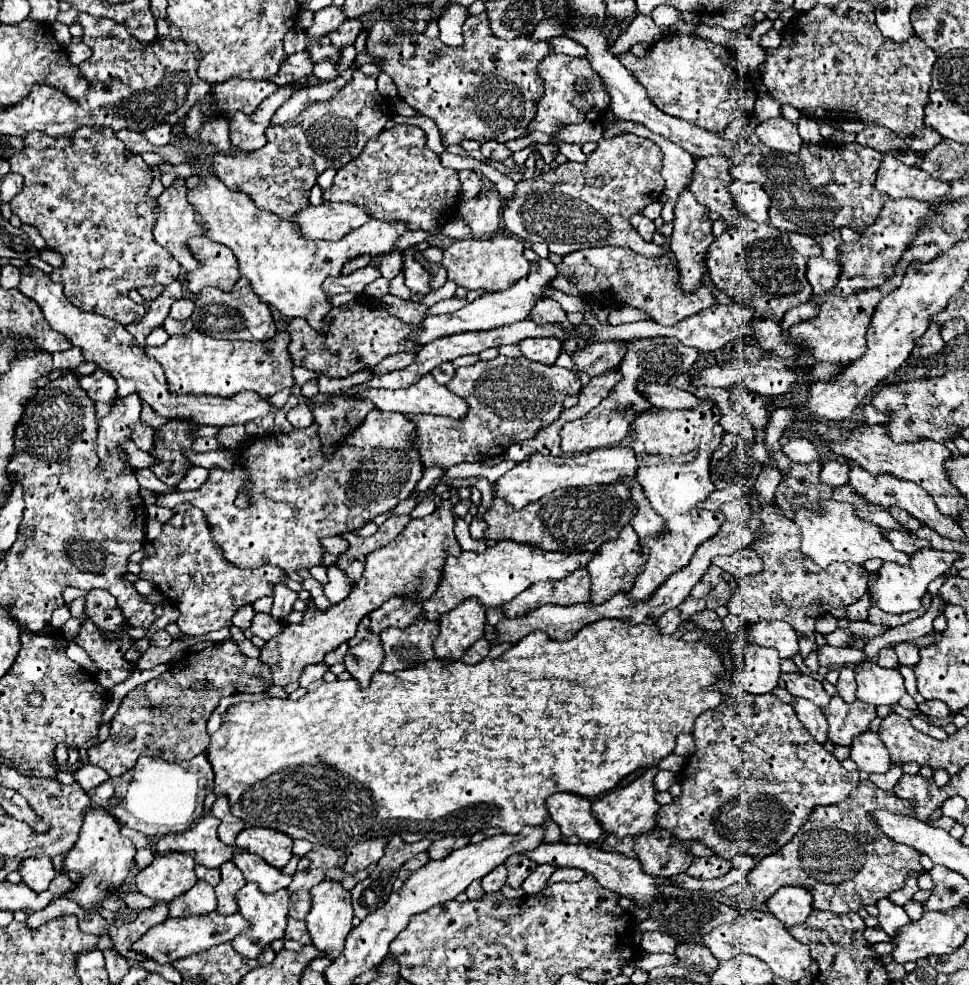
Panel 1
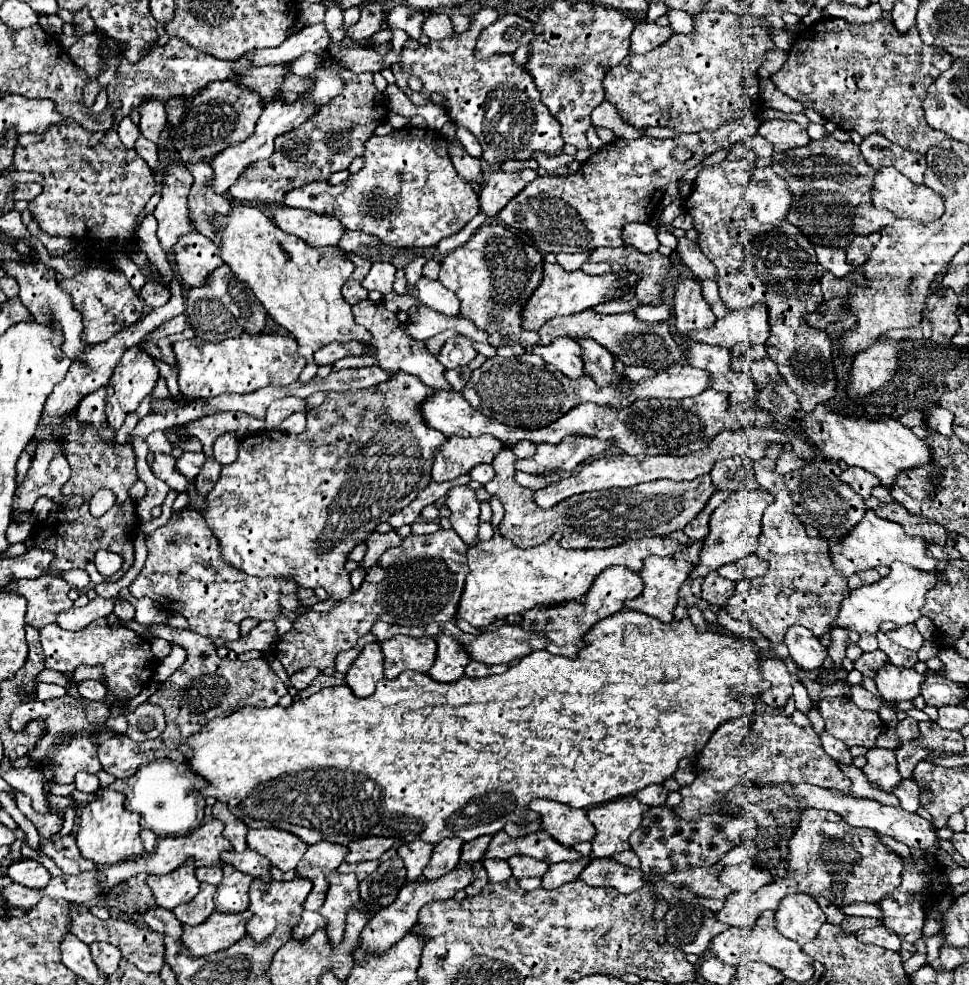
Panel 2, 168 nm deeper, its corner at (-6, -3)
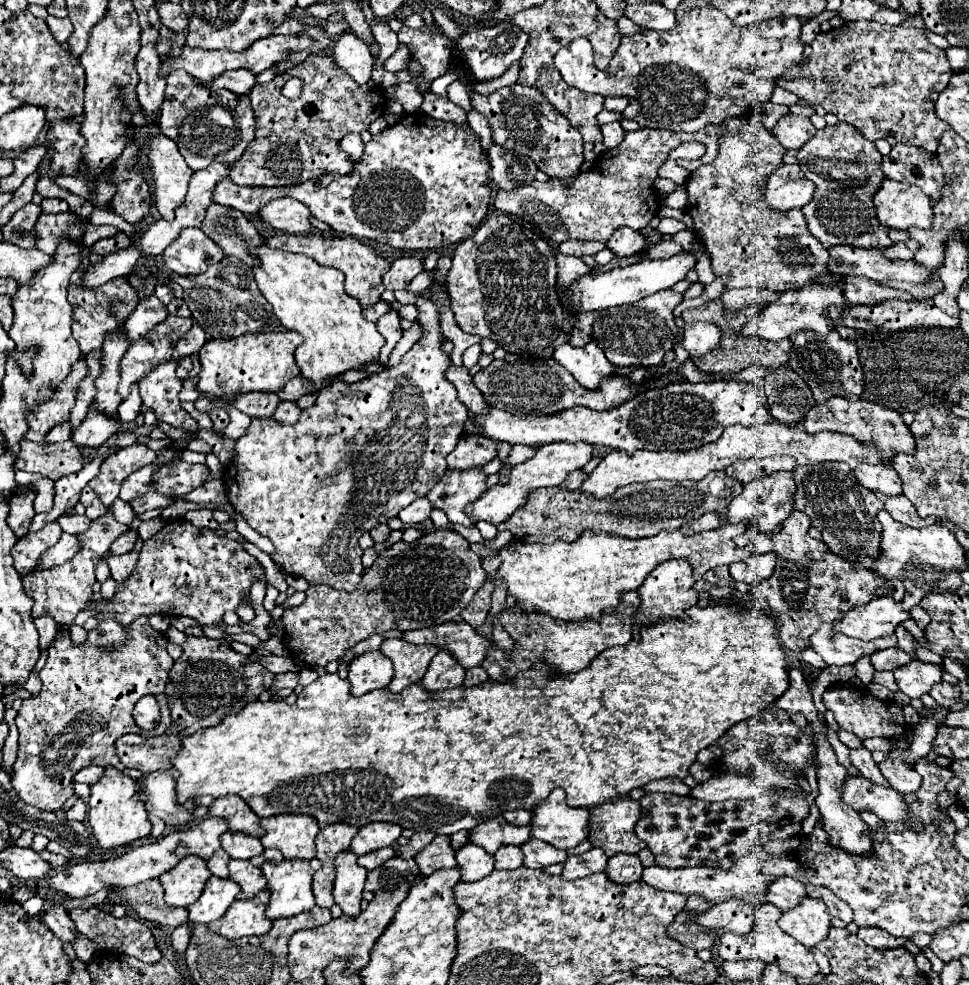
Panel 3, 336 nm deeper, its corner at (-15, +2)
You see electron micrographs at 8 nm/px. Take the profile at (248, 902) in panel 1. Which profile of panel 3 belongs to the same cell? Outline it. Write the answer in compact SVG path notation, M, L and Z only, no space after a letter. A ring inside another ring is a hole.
M284 860L282 864L262 864L262 874L268 880L270 902L266 908L268 920L296 916L310 910L314 902L312 876L320 870L320 860Z

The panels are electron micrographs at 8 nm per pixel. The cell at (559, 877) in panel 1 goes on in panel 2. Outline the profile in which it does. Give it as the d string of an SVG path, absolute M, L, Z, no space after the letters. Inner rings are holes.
M593 859L579 875L579 879L587 885L611 887L619 893L631 893L641 889L645 885L643 877L645 875L639 869L615 863L615 859Z

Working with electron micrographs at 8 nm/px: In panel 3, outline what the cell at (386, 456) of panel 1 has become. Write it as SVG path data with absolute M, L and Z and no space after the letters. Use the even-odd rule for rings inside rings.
M426 296L418 298L416 302L420 314L418 320L424 326L424 336L412 346L410 352L406 352L402 356L402 362L396 368L390 370L382 370L376 376L370 376L368 380L356 382L356 384L346 384L346 382L332 382L328 388L324 388L318 398L316 404L312 408L306 408L298 420L298 424L294 426L286 426L276 422L274 418L252 418L252 424L248 426L246 434L242 438L236 440L236 458L224 468L224 482L228 488L228 500L234 506L234 510L262 536L268 536L274 544L274 554L270 554L270 558L286 572L286 574L294 574L300 576L304 580L308 580L312 586L330 586L334 590L344 590L344 592L354 592L358 588L358 584L362 582L364 576L364 568L360 564L360 556L362 550L358 548L358 538L366 532L372 530L374 526L388 522L390 518L398 516L398 512L402 508L406 508L408 504L412 504L414 500L426 496L438 482L440 476L444 476L446 472L446 456L456 448L460 436L464 434L464 424L468 420L468 410L466 406L458 400L456 396L456 388L452 388L452 384L448 384L448 380L444 380L444 368L448 368L450 358L440 350L440 342L444 338L444 334L440 332L440 318L438 318L438 308L434 302L430 302Z

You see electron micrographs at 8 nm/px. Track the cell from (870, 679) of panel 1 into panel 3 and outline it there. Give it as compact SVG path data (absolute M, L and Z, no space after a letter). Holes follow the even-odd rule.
M912 660L894 670L898 688L910 698L920 698L922 694L928 694L932 684L942 680L940 674L942 674L942 668L938 664L928 664L920 660Z

